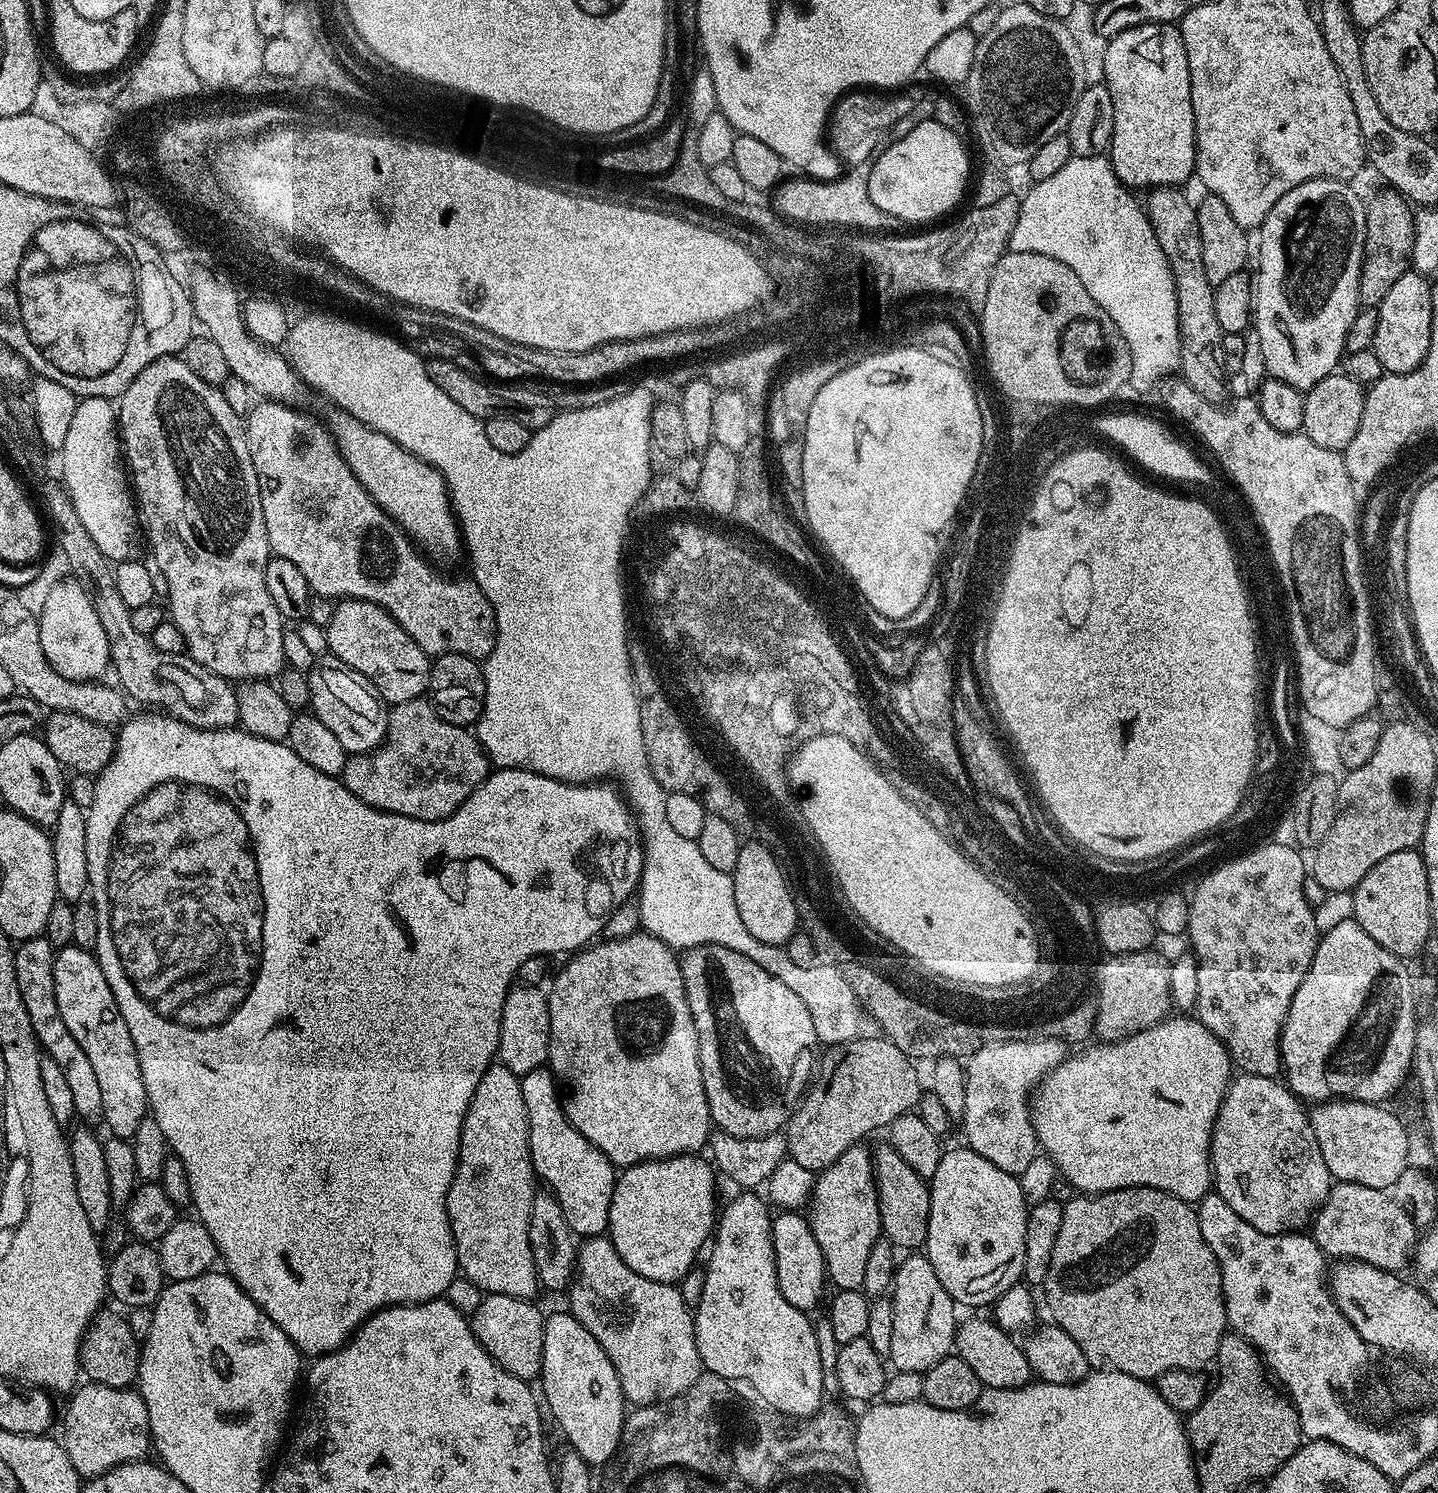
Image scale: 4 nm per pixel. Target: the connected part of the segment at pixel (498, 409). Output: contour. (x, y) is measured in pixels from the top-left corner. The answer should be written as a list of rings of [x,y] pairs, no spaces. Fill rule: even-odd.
[[[428,360],[426,364],[430,374],[430,382],[442,390],[449,398],[454,398],[462,410],[466,410],[471,416],[477,418],[497,416],[509,416],[522,422],[528,429],[535,430],[545,428],[554,415],[552,404],[540,392],[535,392],[532,388],[519,388],[516,384],[491,384],[488,380],[483,380],[480,376],[475,376],[468,368],[463,368],[460,364],[455,364],[452,360]]]

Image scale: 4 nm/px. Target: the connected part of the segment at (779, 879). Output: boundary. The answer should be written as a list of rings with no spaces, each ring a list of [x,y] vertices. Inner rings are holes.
[[[749,839],[741,843],[737,864],[730,873],[734,902],[738,902],[738,918],[742,918],[742,926],[746,926],[746,930],[750,930],[758,942],[783,946],[798,928],[795,898],[775,854],[760,840]]]

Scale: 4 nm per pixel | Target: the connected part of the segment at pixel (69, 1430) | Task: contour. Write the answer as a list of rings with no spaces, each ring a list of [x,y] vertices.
[[[84,1382],[67,1400],[62,1443],[68,1461],[79,1476],[101,1476],[103,1472],[108,1472],[119,1464],[130,1464],[134,1460],[147,1457],[147,1452],[150,1452],[148,1415],[146,1402],[140,1397],[139,1391],[131,1387],[111,1388],[100,1383]]]

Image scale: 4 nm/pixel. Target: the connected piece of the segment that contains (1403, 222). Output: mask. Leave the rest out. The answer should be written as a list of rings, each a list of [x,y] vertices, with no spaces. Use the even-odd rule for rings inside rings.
[[[1381,186],[1372,197],[1367,197],[1364,210],[1364,253],[1360,263],[1360,302],[1364,306],[1378,306],[1390,286],[1402,278],[1402,274],[1409,271],[1412,263],[1412,250],[1415,240],[1415,222],[1413,220],[1414,210],[1403,196],[1389,186]]]

